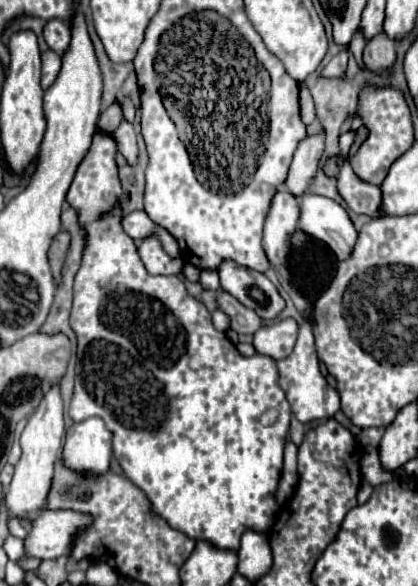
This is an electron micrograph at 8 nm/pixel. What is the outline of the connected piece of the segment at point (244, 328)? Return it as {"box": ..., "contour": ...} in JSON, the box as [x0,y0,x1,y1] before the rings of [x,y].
{"box":[217,290,261,334],"contour":[[[217,290],[217,304],[219,308],[229,316],[231,328],[237,334],[255,334],[257,328],[261,328],[261,318],[251,310],[245,308],[235,296],[231,296],[225,290]]]}

